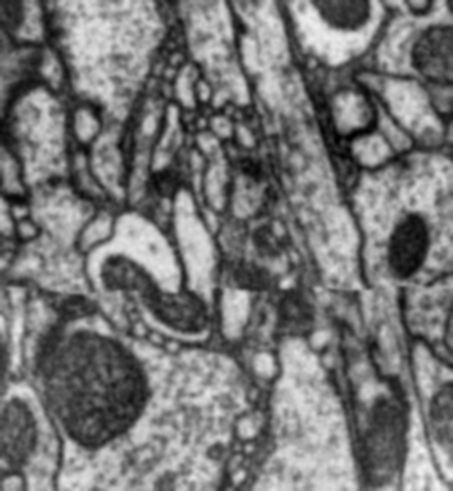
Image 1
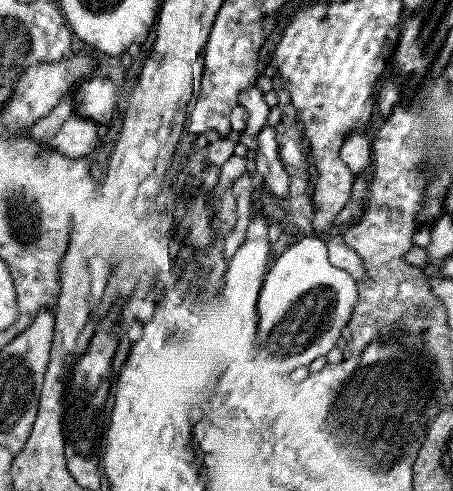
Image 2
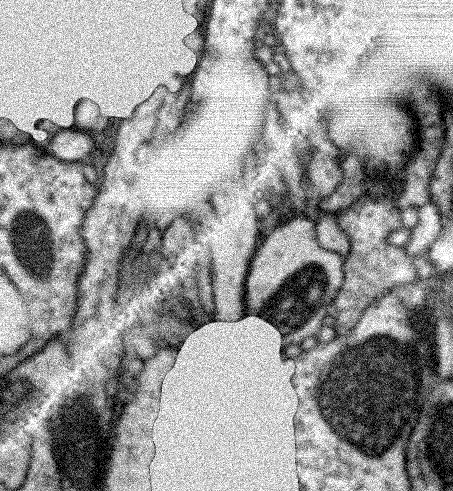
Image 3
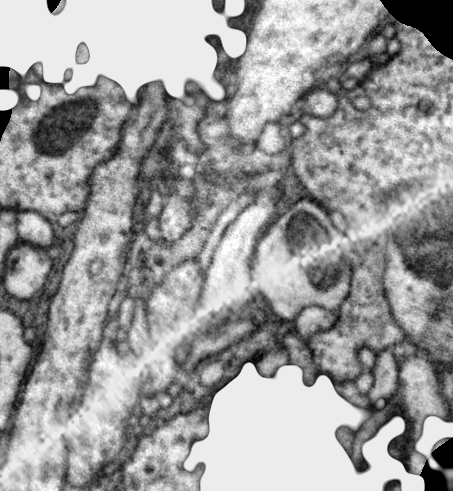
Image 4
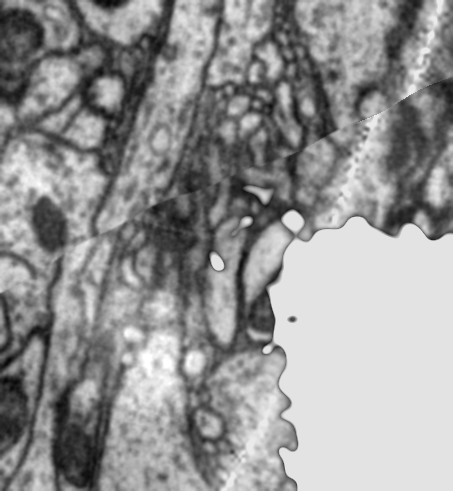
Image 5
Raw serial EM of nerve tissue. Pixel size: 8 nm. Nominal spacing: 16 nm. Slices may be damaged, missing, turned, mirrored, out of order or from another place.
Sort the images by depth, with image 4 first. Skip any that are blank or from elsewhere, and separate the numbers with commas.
4, 3, 1, 2, 5

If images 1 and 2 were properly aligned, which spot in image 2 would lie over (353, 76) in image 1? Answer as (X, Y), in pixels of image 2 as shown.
(93, 64)

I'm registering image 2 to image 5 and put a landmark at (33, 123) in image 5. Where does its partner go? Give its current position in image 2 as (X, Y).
(22, 130)

